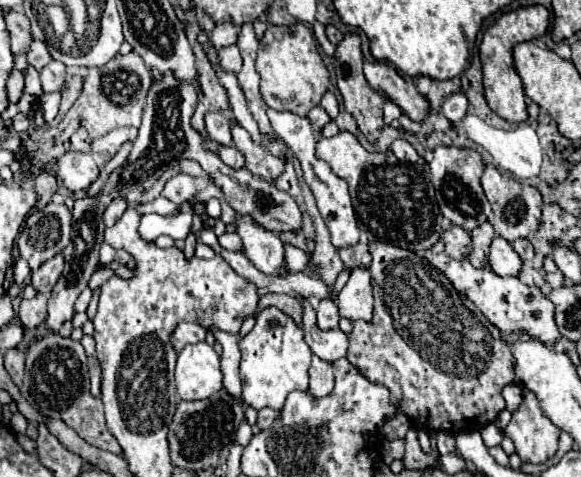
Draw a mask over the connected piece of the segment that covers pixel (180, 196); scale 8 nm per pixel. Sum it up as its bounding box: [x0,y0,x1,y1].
[162,173,196,205]

